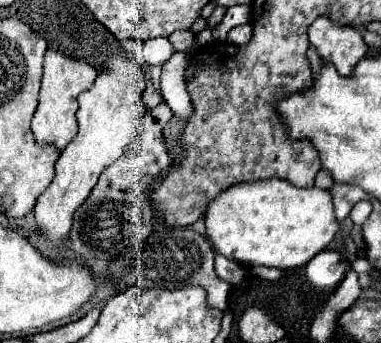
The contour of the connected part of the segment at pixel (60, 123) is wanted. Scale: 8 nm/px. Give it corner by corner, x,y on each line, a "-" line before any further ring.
49,49
45,53
45,61
43,61
43,79
41,79
41,91
39,91
39,105
37,111
33,115
33,135
37,139
37,143
43,145
55,145
59,151
63,151
63,147
77,135
77,97
81,91
85,91
87,87
91,87
91,81
95,81
95,67
91,67
91,63
85,63
81,59
73,59
67,57
55,49

